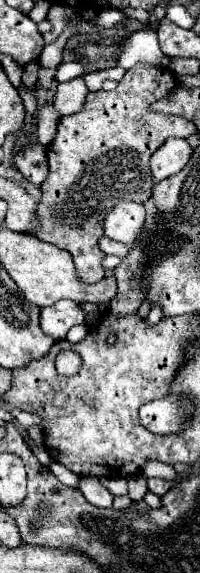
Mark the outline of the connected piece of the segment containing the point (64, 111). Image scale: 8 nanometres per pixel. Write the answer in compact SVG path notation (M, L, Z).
M82 75L68 83L58 83L56 95L54 95L54 107L58 109L60 117L72 115L82 109L86 95L88 95L88 87L86 87Z

